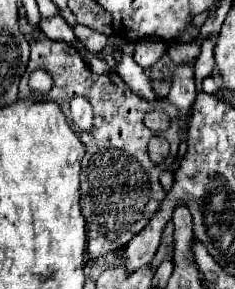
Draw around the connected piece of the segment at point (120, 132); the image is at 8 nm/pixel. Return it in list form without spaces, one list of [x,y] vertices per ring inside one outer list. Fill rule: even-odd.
[[[25,17],[19,19],[19,29],[31,45],[31,59],[25,75],[21,77],[19,97],[31,97],[31,91],[27,87],[29,75],[35,69],[45,69],[53,77],[53,89],[43,99],[55,101],[57,105],[61,105],[61,109],[69,109],[71,97],[83,95],[93,105],[93,129],[89,133],[77,131],[79,139],[85,145],[85,157],[81,161],[81,213],[87,221],[87,255],[93,259],[103,257],[109,251],[125,247],[129,239],[145,227],[145,193],[147,197],[161,197],[159,193],[165,193],[159,183],[159,175],[161,171],[169,169],[177,155],[177,109],[165,99],[151,103],[135,97],[135,93],[127,89],[125,81],[117,73],[91,73],[81,53],[73,45],[47,39],[41,29],[29,25]],[[157,109],[165,111],[171,119],[169,129],[163,131],[163,135],[169,137],[171,153],[161,165],[153,165],[147,155],[147,143],[155,133],[143,123],[145,113]]]

